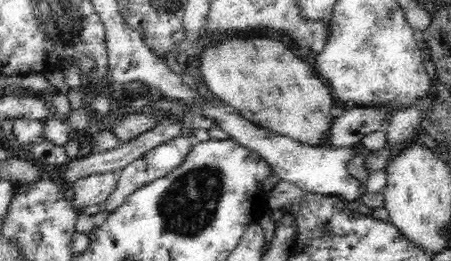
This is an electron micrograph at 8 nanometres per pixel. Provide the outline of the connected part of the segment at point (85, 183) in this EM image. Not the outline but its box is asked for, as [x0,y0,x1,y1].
[71,172,117,212]

